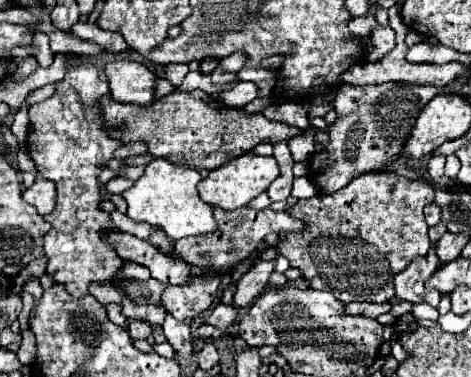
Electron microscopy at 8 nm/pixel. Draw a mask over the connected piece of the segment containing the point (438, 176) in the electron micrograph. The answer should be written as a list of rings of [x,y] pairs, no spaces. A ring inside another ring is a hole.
[[[434,155],[434,157],[430,159],[430,163],[428,163],[428,173],[430,173],[430,177],[432,177],[432,181],[434,181],[436,185],[448,187],[448,185],[452,183],[452,179],[448,179],[448,177],[444,175],[444,161],[446,161],[444,155]]]

